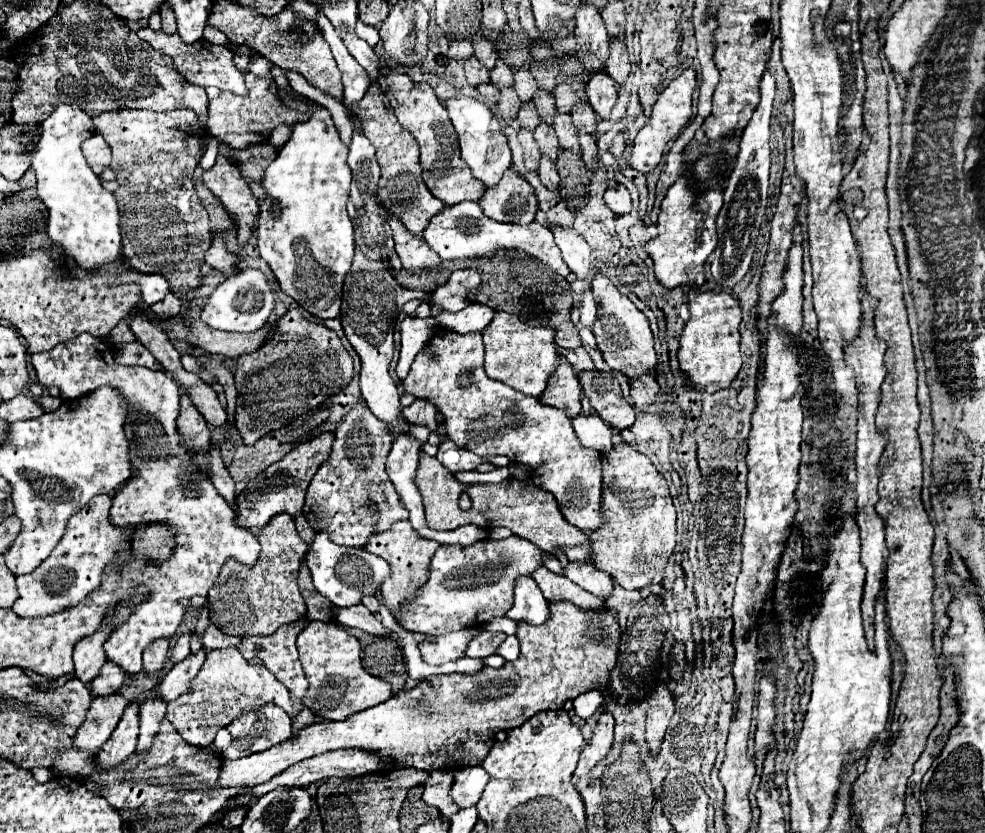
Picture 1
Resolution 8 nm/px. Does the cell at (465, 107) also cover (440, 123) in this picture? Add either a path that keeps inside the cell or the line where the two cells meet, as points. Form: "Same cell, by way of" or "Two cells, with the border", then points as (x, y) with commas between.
Two cells, with the border (445, 103), (453, 124), (453, 131), (456, 131), (457, 139), (460, 143), (462, 160), (468, 164), (470, 169)

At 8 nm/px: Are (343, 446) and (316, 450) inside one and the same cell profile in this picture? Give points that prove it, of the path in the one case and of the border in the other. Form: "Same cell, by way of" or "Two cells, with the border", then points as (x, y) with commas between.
Two cells, with the border (303, 513), (308, 486), (316, 475), (318, 468), (330, 456), (334, 443), (334, 433)

